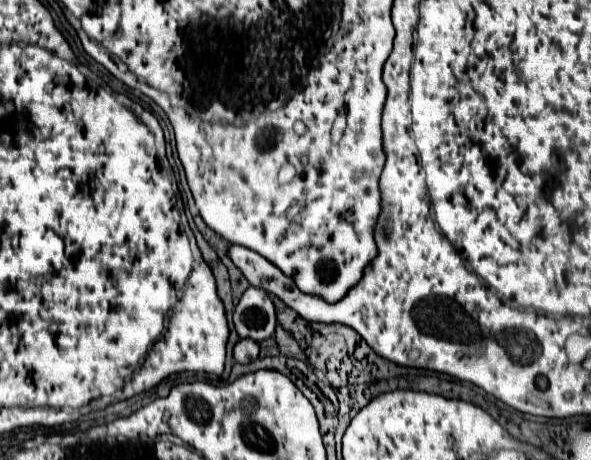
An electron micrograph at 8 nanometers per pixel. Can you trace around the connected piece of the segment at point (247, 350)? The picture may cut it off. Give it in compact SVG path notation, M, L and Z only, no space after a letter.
M240 340L236 346L234 346L234 358L236 362L240 364L250 364L258 358L258 352L260 352L260 344L254 342L254 340Z

